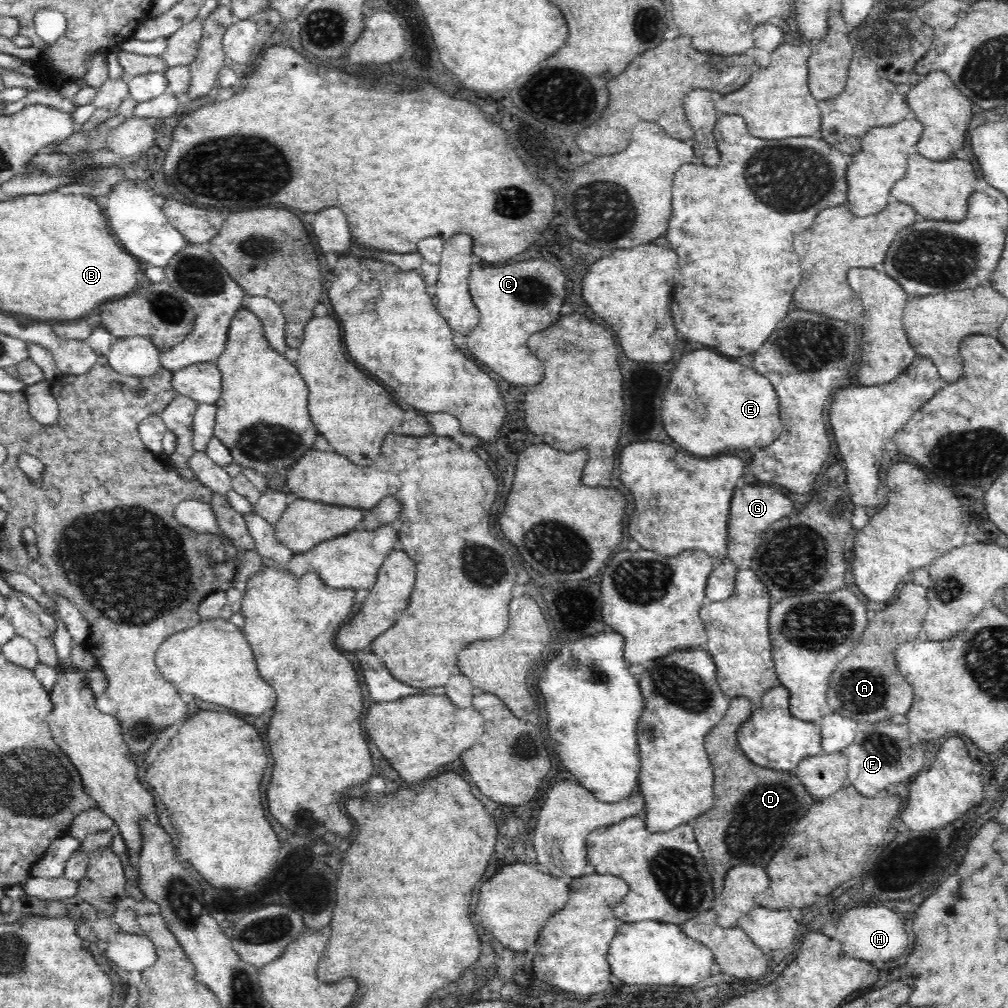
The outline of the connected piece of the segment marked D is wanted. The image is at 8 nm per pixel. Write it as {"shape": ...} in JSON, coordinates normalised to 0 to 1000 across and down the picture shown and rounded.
{"shape":[[[731,690],[723,693],[721,705],[716,714],[700,730],[699,743],[704,751],[708,764],[708,798],[701,807],[696,807],[687,815],[688,824],[699,853],[699,860],[705,867],[707,883],[710,888],[717,885],[722,859],[730,857],[746,857],[758,861],[766,847],[776,839],[778,831],[784,827],[784,823],[790,819],[790,815],[800,808],[800,804],[806,800],[806,790],[800,786],[798,779],[782,766],[768,765],[762,762],[750,760],[742,753],[731,736],[731,728],[734,719],[746,708],[745,696],[739,690]]]}

